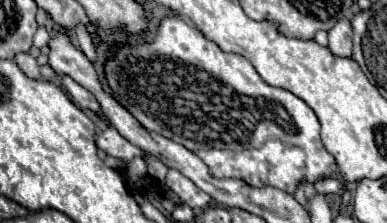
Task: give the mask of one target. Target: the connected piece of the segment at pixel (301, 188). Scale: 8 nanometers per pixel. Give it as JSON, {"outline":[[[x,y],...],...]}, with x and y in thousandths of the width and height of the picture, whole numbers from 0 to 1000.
{"outline":[[[775,821],[775,830],[765,839],[765,857],[760,857],[765,901],[780,910],[780,919],[791,919],[791,901],[796,901],[801,883],[811,883],[811,874],[817,874],[817,848],[811,848],[806,821]]]}

